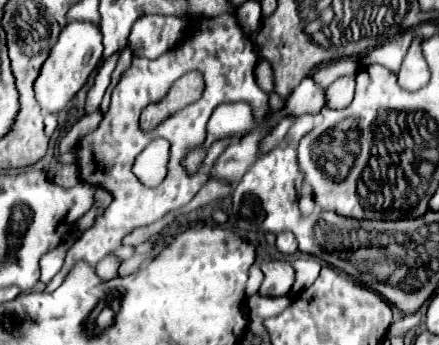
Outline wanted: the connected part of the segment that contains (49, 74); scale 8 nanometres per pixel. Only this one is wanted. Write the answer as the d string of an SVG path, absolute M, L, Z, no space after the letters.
M68 22L66 28L60 32L56 46L52 48L48 60L44 62L40 76L34 84L36 100L44 114L58 114L62 112L68 102L76 96L76 92L86 84L92 70L98 66L102 58L102 34L94 24L88 22Z

